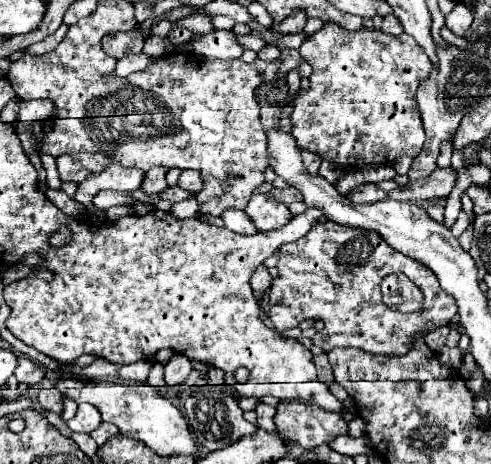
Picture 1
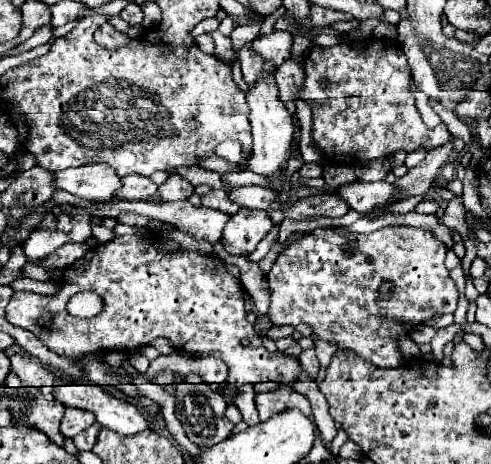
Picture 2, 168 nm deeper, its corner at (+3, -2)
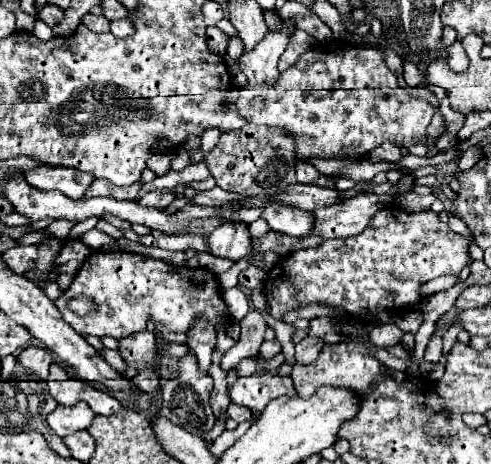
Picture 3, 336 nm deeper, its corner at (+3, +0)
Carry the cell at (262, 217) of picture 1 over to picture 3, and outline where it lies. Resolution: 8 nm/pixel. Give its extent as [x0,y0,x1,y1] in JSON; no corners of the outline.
[207,224,249,260]

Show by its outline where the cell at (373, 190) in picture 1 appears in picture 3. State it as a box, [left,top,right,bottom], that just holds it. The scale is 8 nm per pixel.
[261,204,311,236]

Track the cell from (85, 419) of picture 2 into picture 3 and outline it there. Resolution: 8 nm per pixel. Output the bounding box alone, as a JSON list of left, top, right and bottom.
[47,402,95,436]

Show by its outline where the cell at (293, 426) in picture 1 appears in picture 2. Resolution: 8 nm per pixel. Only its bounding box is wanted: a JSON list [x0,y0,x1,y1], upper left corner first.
[255,386,313,422]

